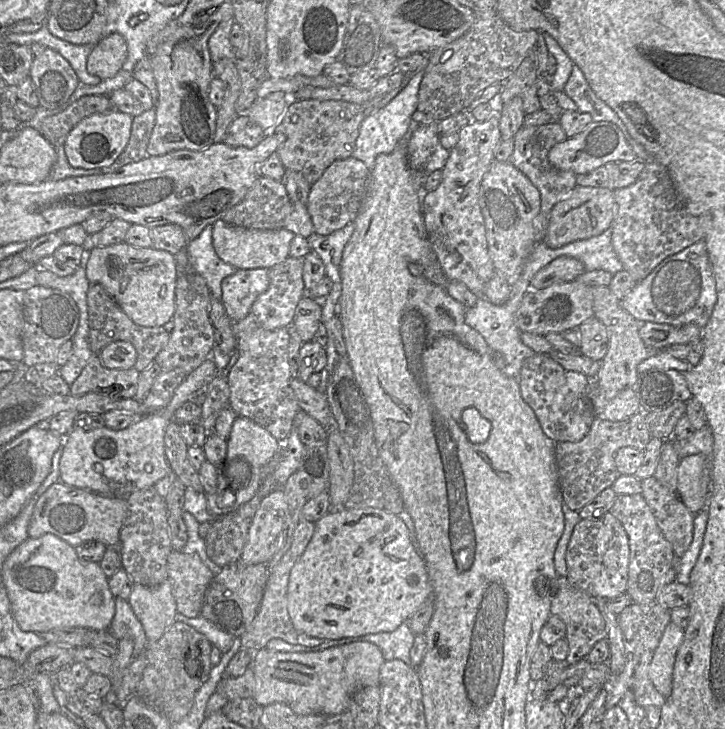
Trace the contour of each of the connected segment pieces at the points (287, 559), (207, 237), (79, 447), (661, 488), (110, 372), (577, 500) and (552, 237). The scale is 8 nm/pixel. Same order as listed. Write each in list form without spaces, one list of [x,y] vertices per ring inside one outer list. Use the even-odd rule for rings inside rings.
[[[301,520],[295,530],[294,536],[292,538],[292,543],[290,545],[289,550],[286,552],[286,554],[283,556],[281,561],[278,563],[278,565],[269,573],[268,581],[266,583],[266,587],[264,590],[264,595],[259,607],[259,610],[257,612],[257,615],[247,630],[247,632],[241,637],[241,648],[246,648],[252,651],[258,651],[261,650],[265,647],[267,647],[267,644],[270,640],[272,639],[281,639],[289,644],[294,644],[294,645],[303,645],[306,647],[314,647],[318,646],[324,641],[328,640],[323,640],[315,637],[308,636],[307,634],[303,632],[297,631],[293,623],[289,617],[288,610],[287,610],[287,591],[288,591],[288,583],[289,583],[289,577],[290,577],[290,572],[293,568],[293,566],[296,564],[296,562],[299,560],[299,558],[303,555],[304,551],[306,550],[308,544],[310,543],[313,534],[315,531],[315,524],[306,520]]]
[[[212,225],[204,230],[186,247],[190,269],[201,275],[211,296],[221,300],[221,283],[224,278],[236,272],[236,268],[225,263],[216,254],[212,242]]]
[[[210,356],[186,376],[164,408],[137,418],[125,429],[112,430],[104,426],[86,432],[83,428],[74,427],[61,455],[60,481],[72,487],[118,497],[127,497],[133,492],[154,486],[172,472],[166,458],[164,436],[175,411],[191,401],[198,390],[206,390],[217,374],[217,366]],[[96,463],[102,465],[101,472],[95,471]]]
[[[654,476],[642,481],[642,494],[664,537],[672,544],[675,556],[681,556],[693,539],[693,514],[680,499],[678,492],[669,489]]]
[[[94,354],[79,377],[70,386],[70,395],[81,397],[87,393],[102,393],[113,397],[134,398],[140,372],[130,369],[109,369]]]
[[[641,411],[627,420],[618,422],[596,417],[589,432],[580,441],[557,442],[555,454],[563,504],[579,511],[590,503],[603,490],[611,487],[621,475],[615,463],[616,452],[626,446],[644,450],[651,438],[646,414]]]
[[[577,185],[551,210],[546,229],[545,243],[550,248],[559,248],[577,240],[602,234],[609,229],[617,215],[614,191],[603,187]]]

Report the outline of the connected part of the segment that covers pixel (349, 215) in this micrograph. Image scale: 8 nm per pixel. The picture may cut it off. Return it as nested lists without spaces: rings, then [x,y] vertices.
[[[353,156],[334,161],[324,171],[311,185],[306,204],[315,234],[329,235],[355,220],[366,194],[369,176],[370,170],[365,163]]]

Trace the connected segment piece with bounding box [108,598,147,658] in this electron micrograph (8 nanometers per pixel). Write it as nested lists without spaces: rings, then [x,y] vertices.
[[[115,598],[115,615],[108,631],[119,641],[124,638],[133,641],[134,658],[146,648],[145,631],[128,600]]]

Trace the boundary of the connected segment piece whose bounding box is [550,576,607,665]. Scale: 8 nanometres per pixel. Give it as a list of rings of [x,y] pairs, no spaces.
[[[561,576],[557,580],[556,593],[552,598],[550,611],[552,615],[561,618],[566,626],[565,638],[569,646],[569,653],[565,659],[567,665],[586,659],[596,643],[607,639],[607,625],[596,600],[586,592],[573,587],[566,576]]]

